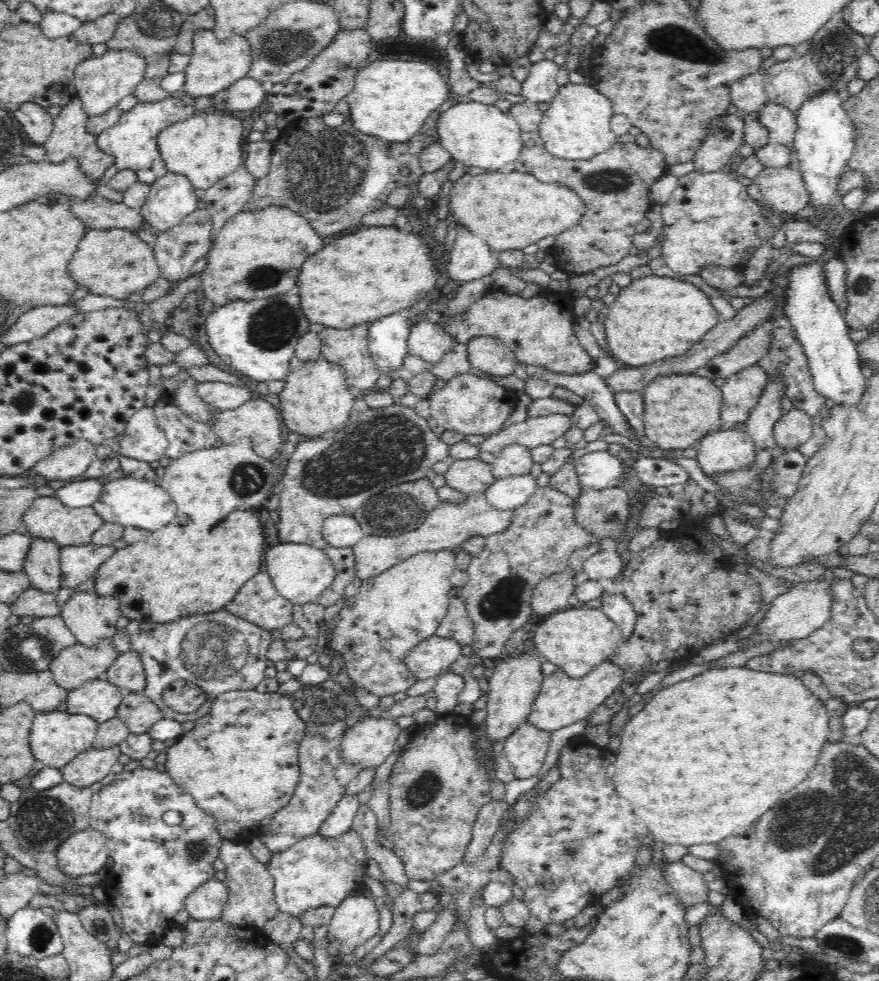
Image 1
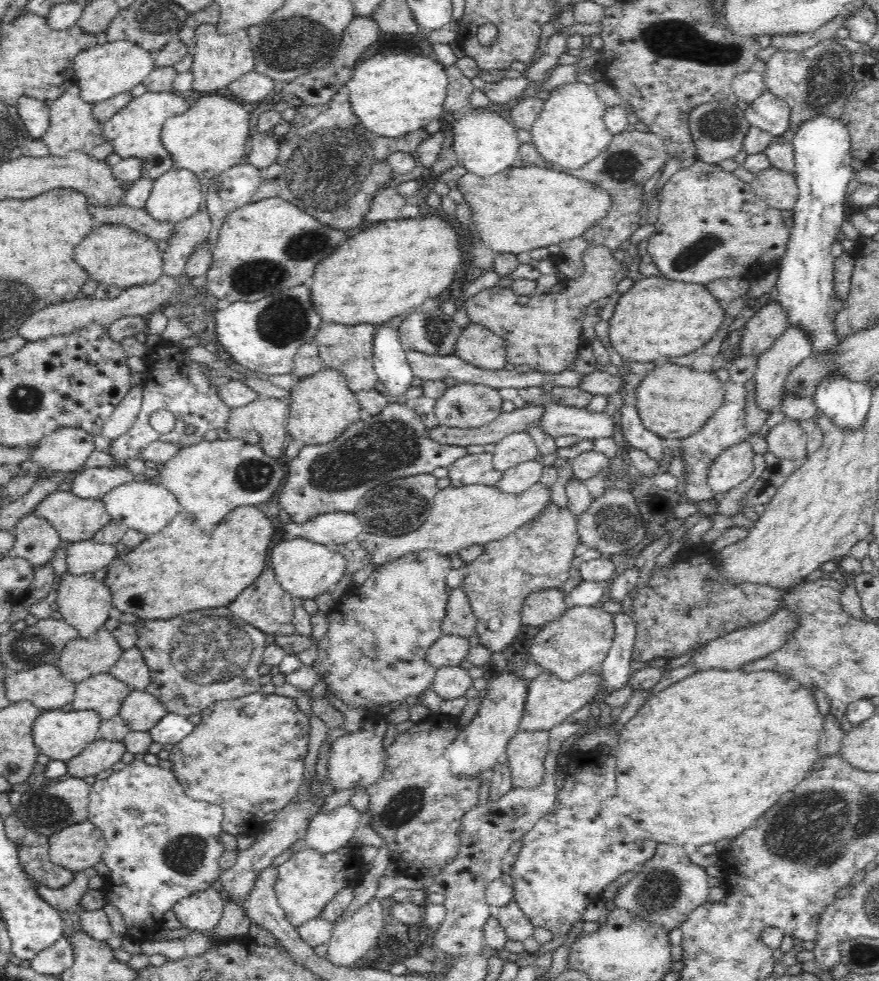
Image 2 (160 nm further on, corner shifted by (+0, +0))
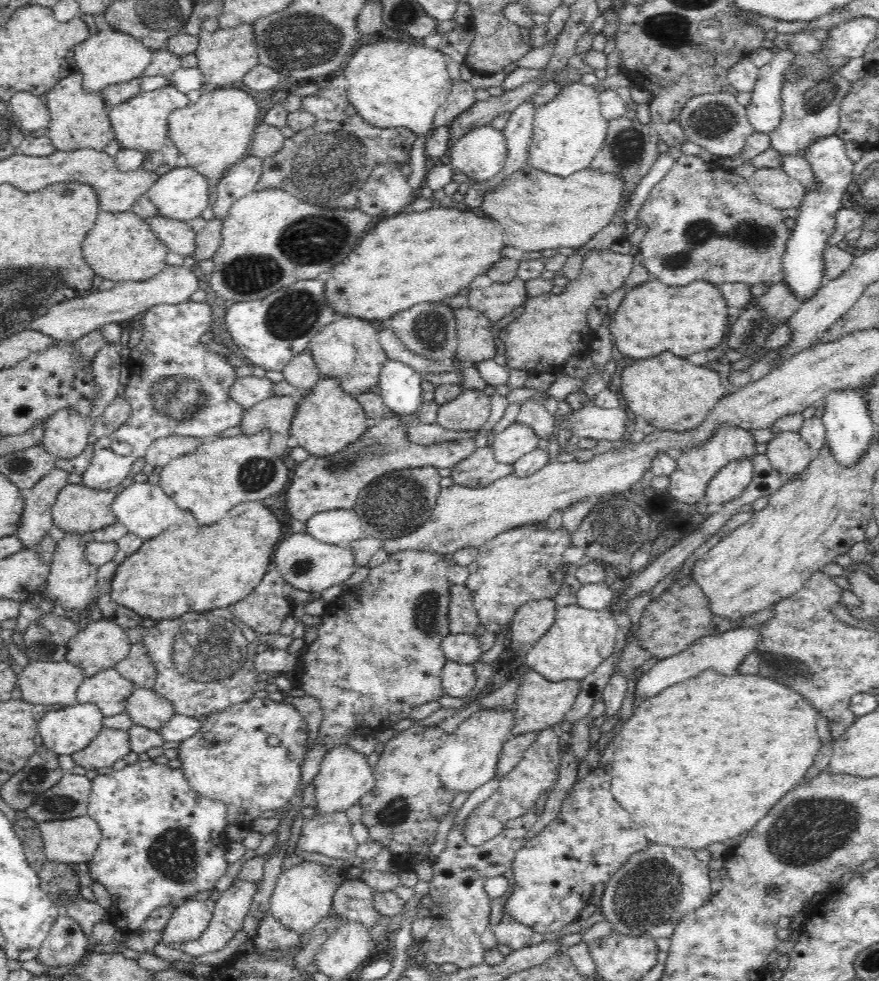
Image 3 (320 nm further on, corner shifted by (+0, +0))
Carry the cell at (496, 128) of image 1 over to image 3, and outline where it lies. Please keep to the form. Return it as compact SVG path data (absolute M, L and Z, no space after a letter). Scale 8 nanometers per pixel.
M490 125L468 130L447 153L447 161L472 181L487 182L502 171L508 159L502 131Z

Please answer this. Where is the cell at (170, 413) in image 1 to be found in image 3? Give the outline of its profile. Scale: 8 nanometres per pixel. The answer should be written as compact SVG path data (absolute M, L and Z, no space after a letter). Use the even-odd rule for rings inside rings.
M192 300L176 305L160 304L146 310L146 312L142 313L141 315L138 315L133 319L124 322L123 325L129 327L130 329L138 328L138 326L143 328L141 342L131 348L129 360L125 362L129 367L129 381L125 387L123 397L130 403L131 414L127 422L122 424L112 435L100 438L96 444L93 444L93 457L91 463L82 474L84 486L90 489L113 490L116 491L116 494L118 494L122 490L120 483L125 478L128 478L128 476L132 475L132 465L136 460L145 456L148 447L152 445L152 442L156 442L158 438L165 438L171 435L175 435L178 437L184 436L209 441L210 439L217 438L221 432L226 430L226 428L232 428L232 426L240 425L240 422L242 422L242 416L244 416L245 412L244 407L242 407L242 405L238 404L238 402L234 401L234 399L230 397L230 388L237 379L236 367L232 366L232 364L228 362L228 358L226 357L227 353L218 354L216 352L212 352L208 350L204 343L200 342L200 338L202 338L202 336L204 336L204 334L206 334L206 332L208 333L208 330L210 330L210 324L212 324L212 308L210 307L210 304L206 301L192 302ZM114 440L126 441L127 443L130 443L130 445L132 445L130 454L128 454L128 456L122 456L120 454L114 453L114 450L112 450L112 442L114 442Z

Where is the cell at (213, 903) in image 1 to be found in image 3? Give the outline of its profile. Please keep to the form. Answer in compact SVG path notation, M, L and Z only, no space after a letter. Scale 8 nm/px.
M187 899L176 905L172 917L162 931L162 944L176 949L176 944L196 940L214 916L215 901Z

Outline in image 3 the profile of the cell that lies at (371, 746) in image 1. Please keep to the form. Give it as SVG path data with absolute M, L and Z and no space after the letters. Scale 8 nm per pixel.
M336 746L326 753L320 765L319 774L314 778L316 805L315 816L330 814L340 810L348 810L358 803L363 795L368 794L376 784L374 772L369 766L367 758L350 748L350 746Z

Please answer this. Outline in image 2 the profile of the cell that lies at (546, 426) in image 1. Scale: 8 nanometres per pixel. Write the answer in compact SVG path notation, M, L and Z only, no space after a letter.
M561 404L546 406L540 418L544 432L556 439L573 434L580 439L609 438L614 434L614 419L604 412L590 412L586 408L574 408Z

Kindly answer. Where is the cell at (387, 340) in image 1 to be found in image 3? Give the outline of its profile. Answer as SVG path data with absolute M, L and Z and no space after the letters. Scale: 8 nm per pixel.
M388 358L380 370L377 386L384 404L394 415L412 419L422 403L422 374L411 366Z

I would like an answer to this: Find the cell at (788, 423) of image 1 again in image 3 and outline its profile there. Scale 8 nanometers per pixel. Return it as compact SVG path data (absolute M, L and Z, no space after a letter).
M786 430L776 434L767 443L765 455L769 458L773 470L785 474L787 481L802 474L802 471L806 470L810 462L817 457L817 452L804 442L799 432Z

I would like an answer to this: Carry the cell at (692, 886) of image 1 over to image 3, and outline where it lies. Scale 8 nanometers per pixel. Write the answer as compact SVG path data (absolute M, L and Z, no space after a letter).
M649 843L605 882L601 913L620 934L671 938L676 926L713 895L708 862L699 860L694 849Z

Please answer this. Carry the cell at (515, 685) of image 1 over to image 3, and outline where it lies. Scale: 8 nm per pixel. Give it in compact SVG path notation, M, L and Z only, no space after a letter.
M482 709L471 715L459 723L435 754L443 764L440 781L450 792L474 792L496 776L502 747L511 737L515 723L515 711L508 709Z

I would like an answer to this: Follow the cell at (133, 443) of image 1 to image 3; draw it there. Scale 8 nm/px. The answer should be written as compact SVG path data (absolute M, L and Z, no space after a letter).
M171 435L158 438L148 447L145 454L145 462L152 466L166 466L174 458L186 456L194 452L205 441L198 438Z

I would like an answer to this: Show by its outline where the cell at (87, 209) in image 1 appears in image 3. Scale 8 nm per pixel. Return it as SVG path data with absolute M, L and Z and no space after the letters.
M156 216L147 220L153 234L168 247L169 252L175 252L190 259L196 250L197 233L190 228L188 222Z

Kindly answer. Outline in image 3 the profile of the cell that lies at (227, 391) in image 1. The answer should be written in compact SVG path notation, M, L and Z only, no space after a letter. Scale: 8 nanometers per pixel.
M237 377L230 388L230 397L242 405L244 410L248 410L258 402L274 397L274 384L267 377Z

